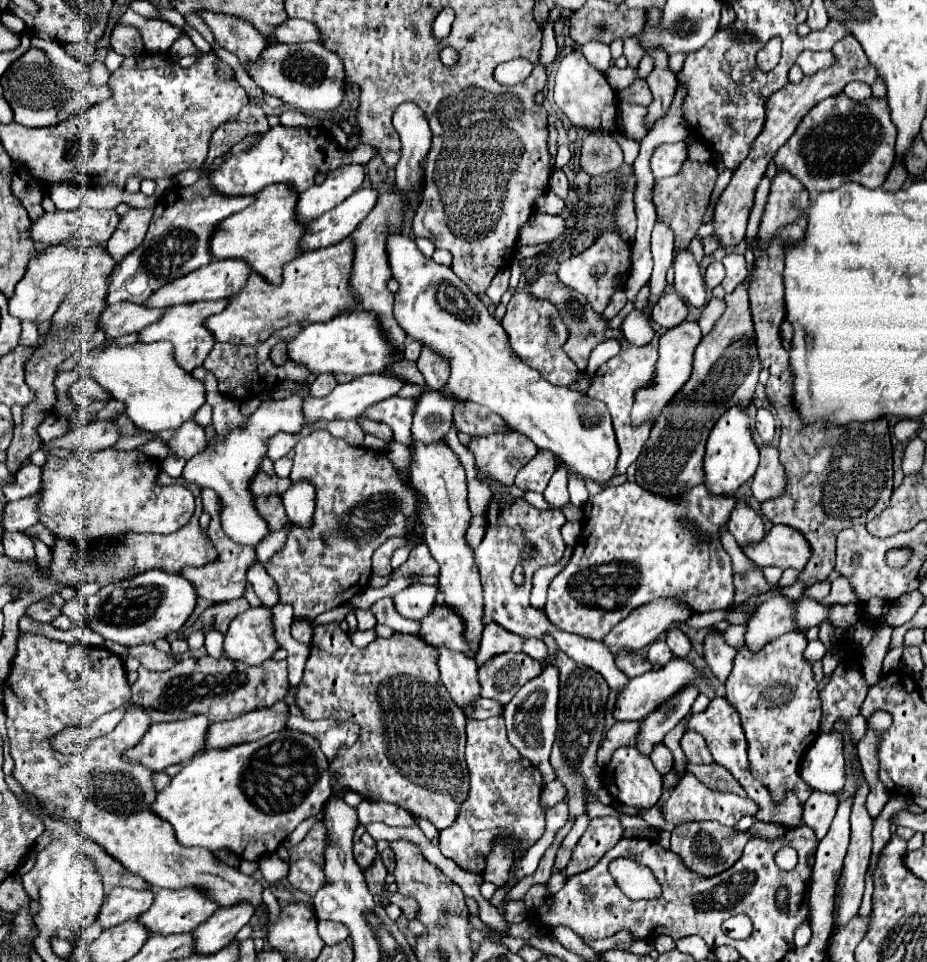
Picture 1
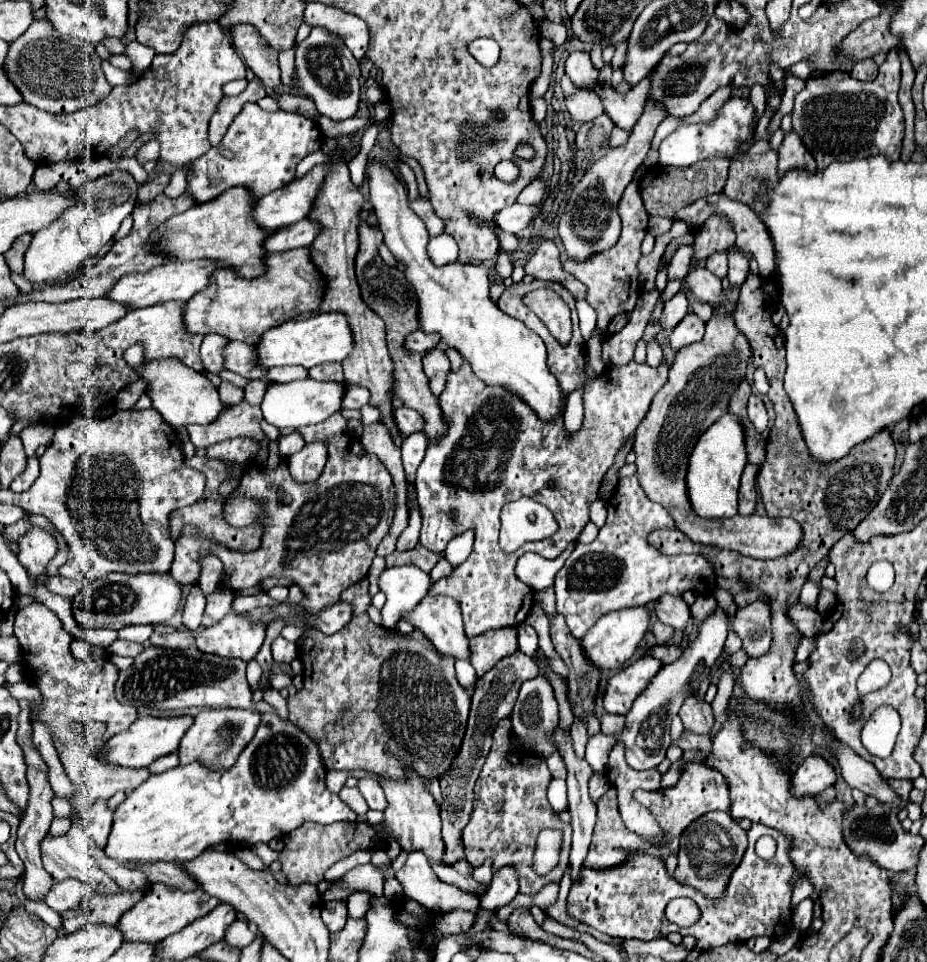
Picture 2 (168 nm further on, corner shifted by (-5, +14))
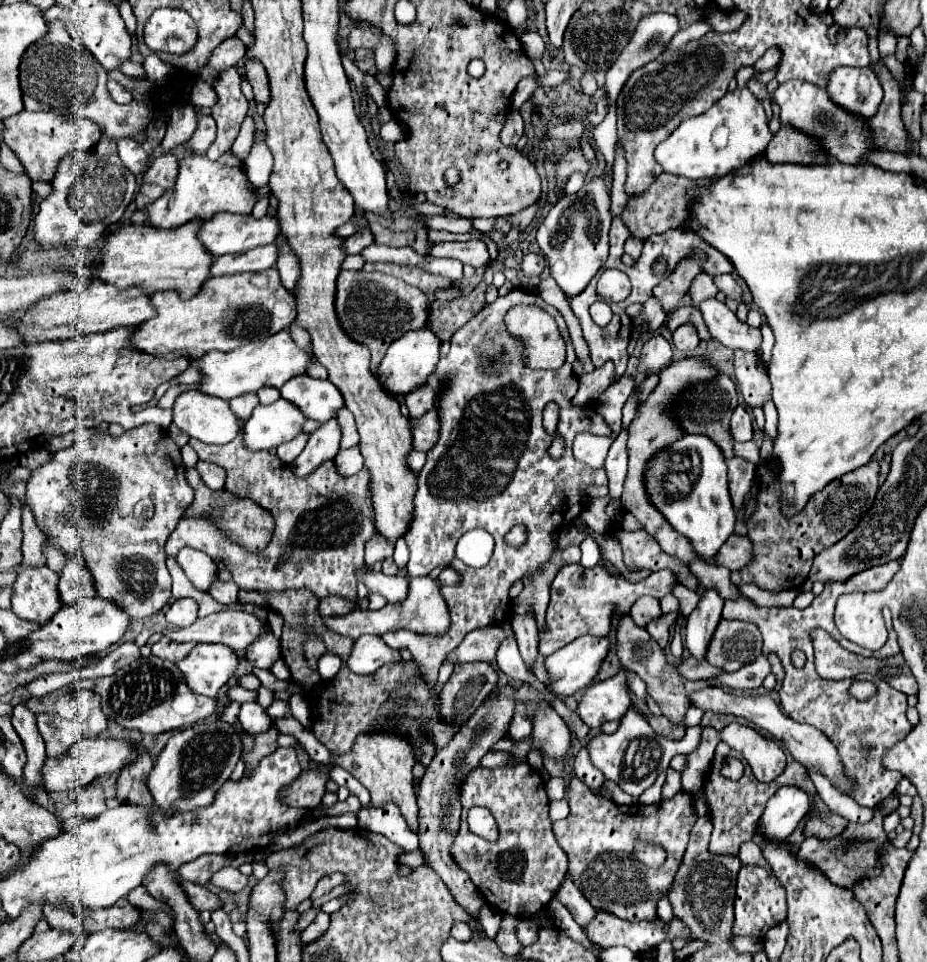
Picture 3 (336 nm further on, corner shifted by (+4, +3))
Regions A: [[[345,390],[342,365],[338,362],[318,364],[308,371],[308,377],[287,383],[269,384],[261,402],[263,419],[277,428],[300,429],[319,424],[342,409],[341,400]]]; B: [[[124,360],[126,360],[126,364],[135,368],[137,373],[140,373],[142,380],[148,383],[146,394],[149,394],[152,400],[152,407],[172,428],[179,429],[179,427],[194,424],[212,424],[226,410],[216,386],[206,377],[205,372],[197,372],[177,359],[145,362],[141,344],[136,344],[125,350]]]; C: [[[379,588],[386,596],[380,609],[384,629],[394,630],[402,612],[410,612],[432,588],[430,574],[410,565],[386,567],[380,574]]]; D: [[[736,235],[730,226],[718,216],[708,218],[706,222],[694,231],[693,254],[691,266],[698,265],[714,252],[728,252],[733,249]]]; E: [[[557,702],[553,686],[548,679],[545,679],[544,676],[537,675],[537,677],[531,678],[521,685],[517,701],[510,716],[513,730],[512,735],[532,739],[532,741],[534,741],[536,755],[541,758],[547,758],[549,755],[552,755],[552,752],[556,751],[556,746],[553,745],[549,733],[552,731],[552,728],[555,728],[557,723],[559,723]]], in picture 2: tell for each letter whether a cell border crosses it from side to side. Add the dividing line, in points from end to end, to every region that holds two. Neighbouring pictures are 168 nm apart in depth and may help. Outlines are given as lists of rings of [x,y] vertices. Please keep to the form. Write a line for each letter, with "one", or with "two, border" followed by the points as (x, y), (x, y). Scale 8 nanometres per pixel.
A: two, border (308, 377), (319, 380), (339, 380), (342, 382)
B: one
C: one
D: one
E: one

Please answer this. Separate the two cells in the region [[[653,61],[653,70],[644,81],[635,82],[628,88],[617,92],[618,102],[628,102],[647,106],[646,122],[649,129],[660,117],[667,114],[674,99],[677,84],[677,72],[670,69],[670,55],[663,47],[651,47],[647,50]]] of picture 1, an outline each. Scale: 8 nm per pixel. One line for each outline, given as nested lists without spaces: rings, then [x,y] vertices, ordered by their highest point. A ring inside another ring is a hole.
[[[651,47],[647,53],[653,61],[653,70],[644,80],[650,87],[653,96],[653,102],[647,106],[648,116],[646,116],[647,126],[651,129],[660,117],[667,114],[679,80],[677,79],[677,72],[670,69],[670,55],[665,53],[663,47]]]
[[[644,81],[635,82],[621,92],[617,92],[617,99],[618,102],[628,102],[641,106],[648,106],[653,102],[650,87]]]

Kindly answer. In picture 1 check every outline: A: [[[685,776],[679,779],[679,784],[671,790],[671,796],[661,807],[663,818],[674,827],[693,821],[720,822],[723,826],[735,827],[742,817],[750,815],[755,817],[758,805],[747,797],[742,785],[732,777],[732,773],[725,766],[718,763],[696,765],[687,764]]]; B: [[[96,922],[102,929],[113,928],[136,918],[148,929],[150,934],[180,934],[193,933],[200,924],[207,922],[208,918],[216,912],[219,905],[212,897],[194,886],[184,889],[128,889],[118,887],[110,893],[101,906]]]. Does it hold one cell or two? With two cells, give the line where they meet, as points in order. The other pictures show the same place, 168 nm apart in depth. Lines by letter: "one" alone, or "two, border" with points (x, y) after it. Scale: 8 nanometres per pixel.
A: two, border (688, 773), (691, 772), (706, 786), (714, 790), (732, 792), (746, 797)
B: two, border (155, 889), (151, 904), (138, 919)

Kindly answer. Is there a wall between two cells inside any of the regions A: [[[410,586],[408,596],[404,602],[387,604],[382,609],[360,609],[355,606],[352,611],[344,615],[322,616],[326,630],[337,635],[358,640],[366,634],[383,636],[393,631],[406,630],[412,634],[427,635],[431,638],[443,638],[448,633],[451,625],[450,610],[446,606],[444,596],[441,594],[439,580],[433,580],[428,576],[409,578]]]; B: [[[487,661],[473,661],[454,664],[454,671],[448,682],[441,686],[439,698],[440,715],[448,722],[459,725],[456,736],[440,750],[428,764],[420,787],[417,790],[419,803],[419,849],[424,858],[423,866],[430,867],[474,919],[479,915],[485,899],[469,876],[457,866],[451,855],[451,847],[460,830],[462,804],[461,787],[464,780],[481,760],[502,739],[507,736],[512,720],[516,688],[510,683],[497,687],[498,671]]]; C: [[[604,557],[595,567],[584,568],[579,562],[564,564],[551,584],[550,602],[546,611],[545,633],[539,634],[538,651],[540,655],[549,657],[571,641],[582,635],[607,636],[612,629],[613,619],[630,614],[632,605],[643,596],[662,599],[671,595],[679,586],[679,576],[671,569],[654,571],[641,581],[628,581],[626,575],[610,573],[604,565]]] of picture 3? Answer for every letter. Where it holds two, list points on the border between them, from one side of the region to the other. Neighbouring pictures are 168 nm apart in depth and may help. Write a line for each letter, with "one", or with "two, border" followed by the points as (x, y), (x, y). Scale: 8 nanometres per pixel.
A: one
B: two, border (496, 685), (477, 706), (460, 726)
C: one

